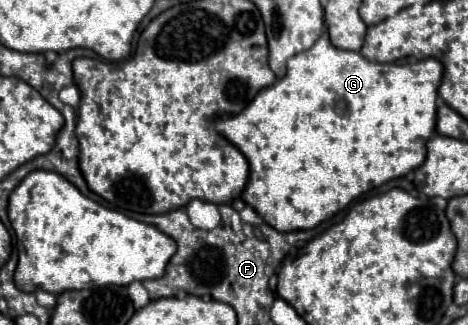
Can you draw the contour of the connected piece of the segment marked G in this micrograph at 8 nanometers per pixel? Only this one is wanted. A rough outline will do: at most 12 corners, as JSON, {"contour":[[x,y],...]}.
{"contour":[[321,35],[215,129],[273,229],[425,161],[437,59]]}

